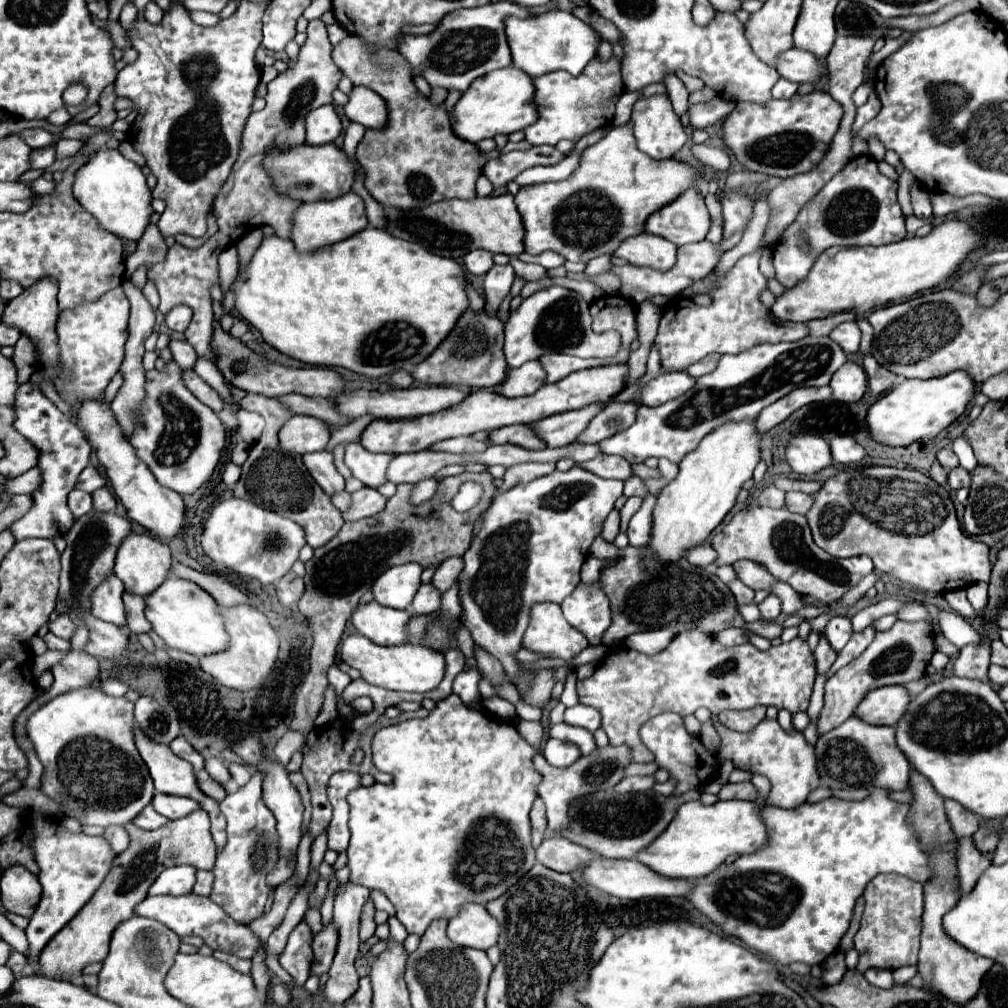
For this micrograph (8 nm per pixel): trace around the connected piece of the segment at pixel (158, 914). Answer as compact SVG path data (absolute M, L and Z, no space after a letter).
M185 894L185 896L149 896L145 898L137 910L139 916L143 918L153 918L157 922L163 922L169 926L179 938L183 936L201 936L203 942L211 950L223 950L227 954L247 958L251 960L261 946L261 940L249 930L249 926L237 924L233 918L229 918L215 902L211 902L207 896L197 896L197 894Z

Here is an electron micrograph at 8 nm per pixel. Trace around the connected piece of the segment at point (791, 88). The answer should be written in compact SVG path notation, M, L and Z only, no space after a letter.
M781 78L771 92L773 92L773 98L791 98L791 96L795 96L797 88L799 88L797 82L791 82L791 80Z

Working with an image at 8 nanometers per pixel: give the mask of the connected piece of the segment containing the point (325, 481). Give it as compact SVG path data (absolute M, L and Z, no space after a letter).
M325 450L325 452L305 454L303 462L305 462L307 470L311 472L311 476L315 478L315 482L319 482L319 486L323 486L323 490L327 494L333 494L333 492L339 492L345 488L345 478L337 472L331 452Z

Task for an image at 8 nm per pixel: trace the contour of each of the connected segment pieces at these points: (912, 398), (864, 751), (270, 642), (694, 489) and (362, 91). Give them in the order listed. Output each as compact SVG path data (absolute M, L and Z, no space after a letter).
M963 370L929 380L905 380L883 398L879 398L867 414L867 426L873 438L887 446L909 446L913 442L929 442L947 426L951 426L975 396L975 382Z
M851 716L835 730L823 734L815 742L817 770L821 784L827 788L885 788L885 790L909 790L911 766L907 756L895 742L895 730L891 726L873 726L859 716Z
M239 604L239 606L219 606L219 614L225 620L225 630L229 634L229 648L219 654L201 656L201 668L207 670L215 680L223 682L223 686L235 690L249 690L251 686L259 686L271 670L275 670L275 654L279 650L279 636L271 628L267 616L253 606Z
M731 422L703 438L703 442L679 464L677 478L657 496L651 540L647 544L651 556L661 562L679 562L687 550L703 544L733 508L737 492L743 482L751 478L759 456L759 432L755 430L755 422Z
M363 86L353 88L353 92L349 94L345 114L351 122L363 124L365 128L371 128L371 130L383 128L387 124L385 100L379 94L375 94L373 90L367 90Z

